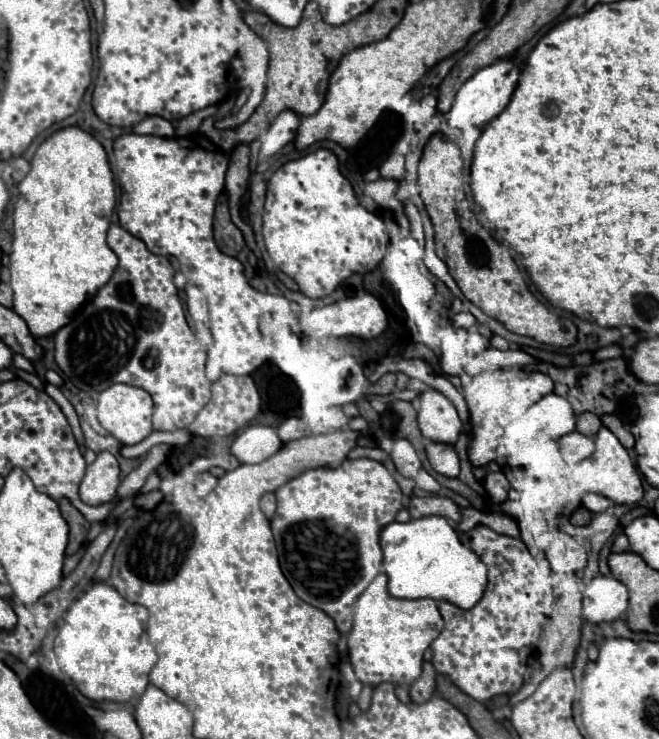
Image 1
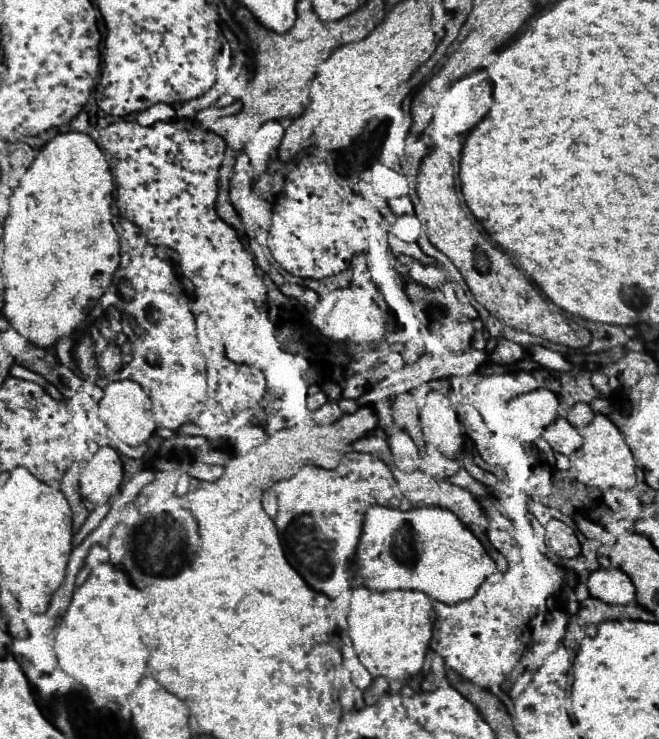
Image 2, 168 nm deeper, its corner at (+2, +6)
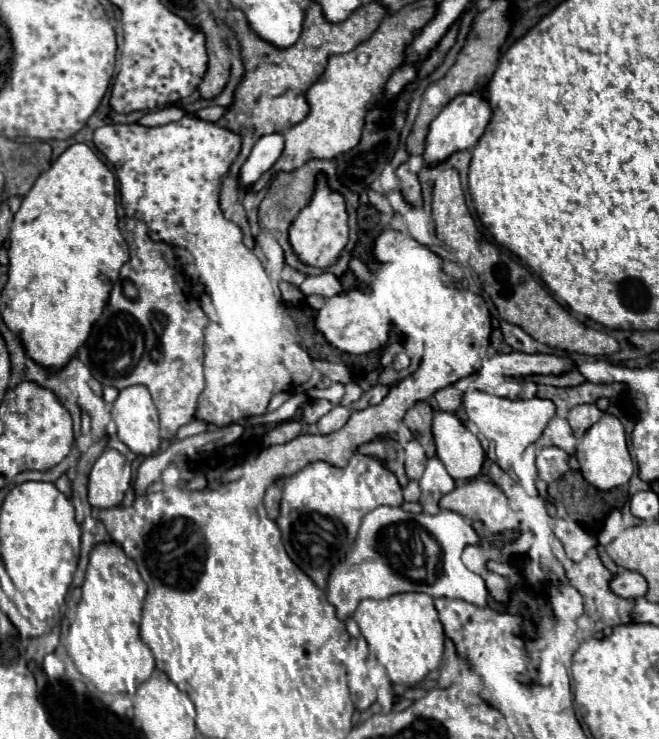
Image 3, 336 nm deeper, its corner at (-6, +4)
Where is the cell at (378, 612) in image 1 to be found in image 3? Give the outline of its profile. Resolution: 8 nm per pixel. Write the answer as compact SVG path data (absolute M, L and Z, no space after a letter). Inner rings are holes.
M398 593L388 599L360 601L352 619L358 623L370 651L386 667L396 685L416 685L430 671L440 667L444 653L444 629L438 619L434 599L426 593Z

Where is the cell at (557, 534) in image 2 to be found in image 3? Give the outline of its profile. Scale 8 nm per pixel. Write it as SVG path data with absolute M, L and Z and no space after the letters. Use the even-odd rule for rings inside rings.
M558 519L556 527L554 527L554 535L562 541L566 555L572 561L582 561L584 555L588 553L588 549L596 547L598 541L594 537L590 537L576 521L572 519Z

